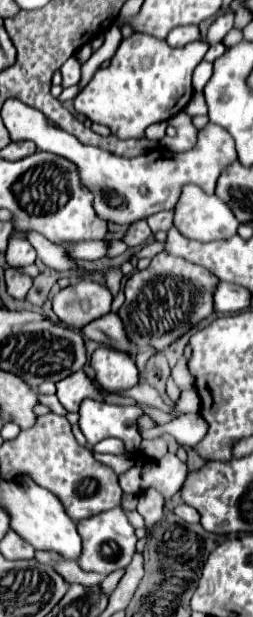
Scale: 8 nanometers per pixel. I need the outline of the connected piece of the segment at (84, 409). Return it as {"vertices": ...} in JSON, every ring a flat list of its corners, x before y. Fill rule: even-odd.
{"vertices":[[84,399,80,405,80,429,88,445,96,445,102,439,116,437,124,441,128,453,136,453,142,441,138,433,138,417,142,413,144,411,138,405,122,407]]}

